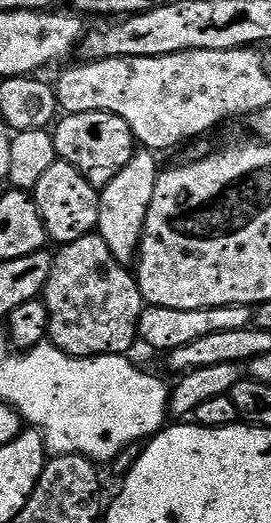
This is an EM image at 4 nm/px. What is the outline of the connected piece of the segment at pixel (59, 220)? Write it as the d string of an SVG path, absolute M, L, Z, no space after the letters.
M57 161L37 181L33 192L48 240L56 244L72 243L92 234L99 225L99 191L81 172L68 163Z

